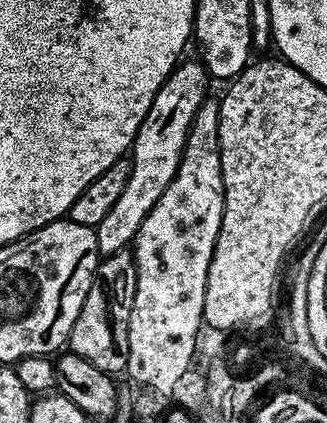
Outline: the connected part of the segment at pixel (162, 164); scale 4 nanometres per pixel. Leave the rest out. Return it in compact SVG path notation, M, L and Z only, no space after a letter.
M198 59L186 60L175 65L174 70L161 86L161 90L157 90L137 130L135 143L129 149L131 161L129 182L125 182L125 190L121 190L121 198L113 202L113 210L109 210L105 218L101 218L98 228L95 229L99 251L103 256L124 251L134 241L141 222L145 222L149 210L153 210L161 194L165 194L165 186L173 182L173 174L177 174L177 166L181 162L181 154L187 141L187 132L191 129L191 123L201 102L209 96L207 69Z

